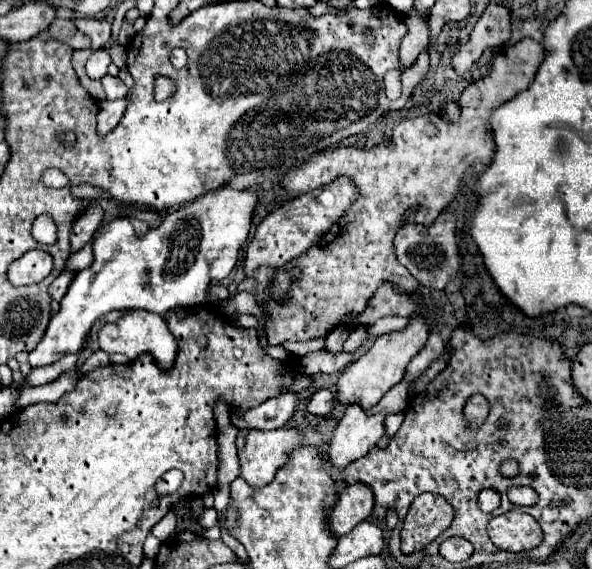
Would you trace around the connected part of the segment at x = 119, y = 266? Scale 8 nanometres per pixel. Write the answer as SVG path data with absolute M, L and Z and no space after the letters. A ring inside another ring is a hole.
M225 184L213 192L203 194L199 200L175 208L171 214L165 214L161 226L149 228L143 236L135 232L131 220L125 216L115 216L109 222L103 222L91 240L93 256L95 256L93 266L75 272L75 278L61 300L59 312L49 320L43 340L29 352L29 364L47 366L65 355L80 352L93 322L111 310L143 308L163 316L167 310L177 306L191 308L197 304L205 304L205 294L209 284L227 278L229 272L235 268L239 250L245 244L253 224L255 206L257 206L257 192L237 190Z

